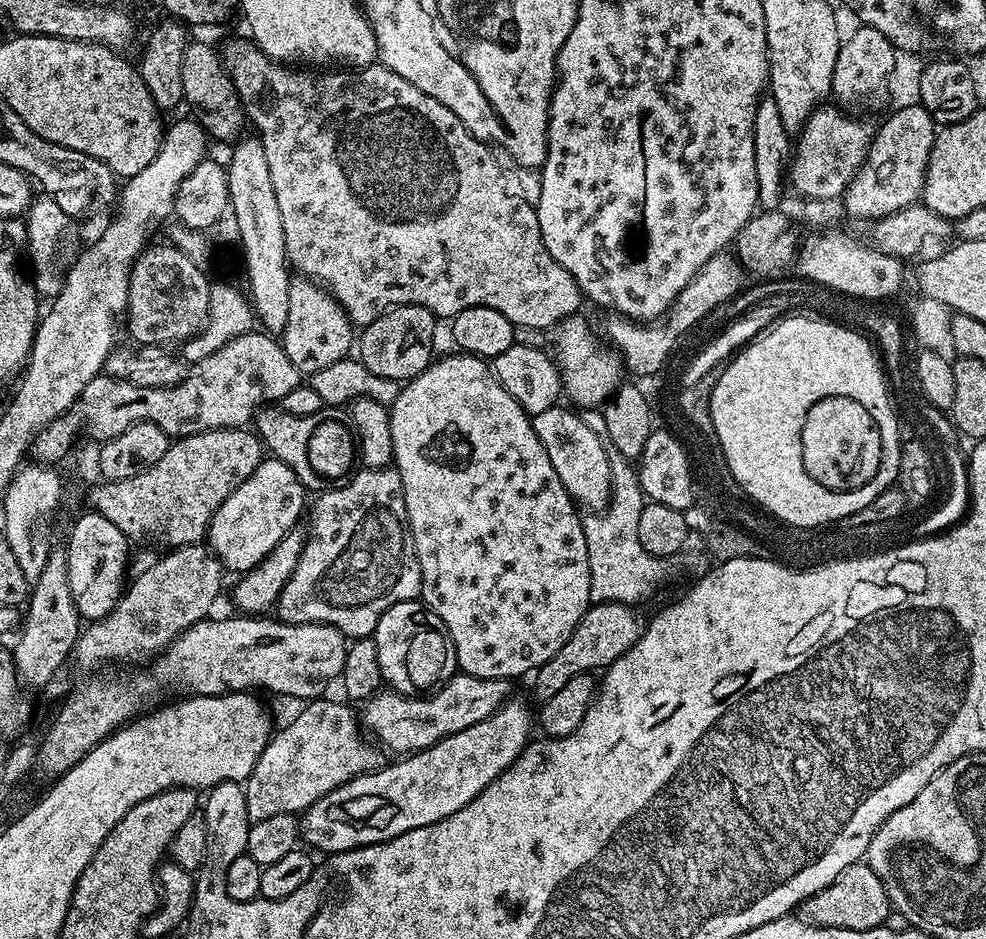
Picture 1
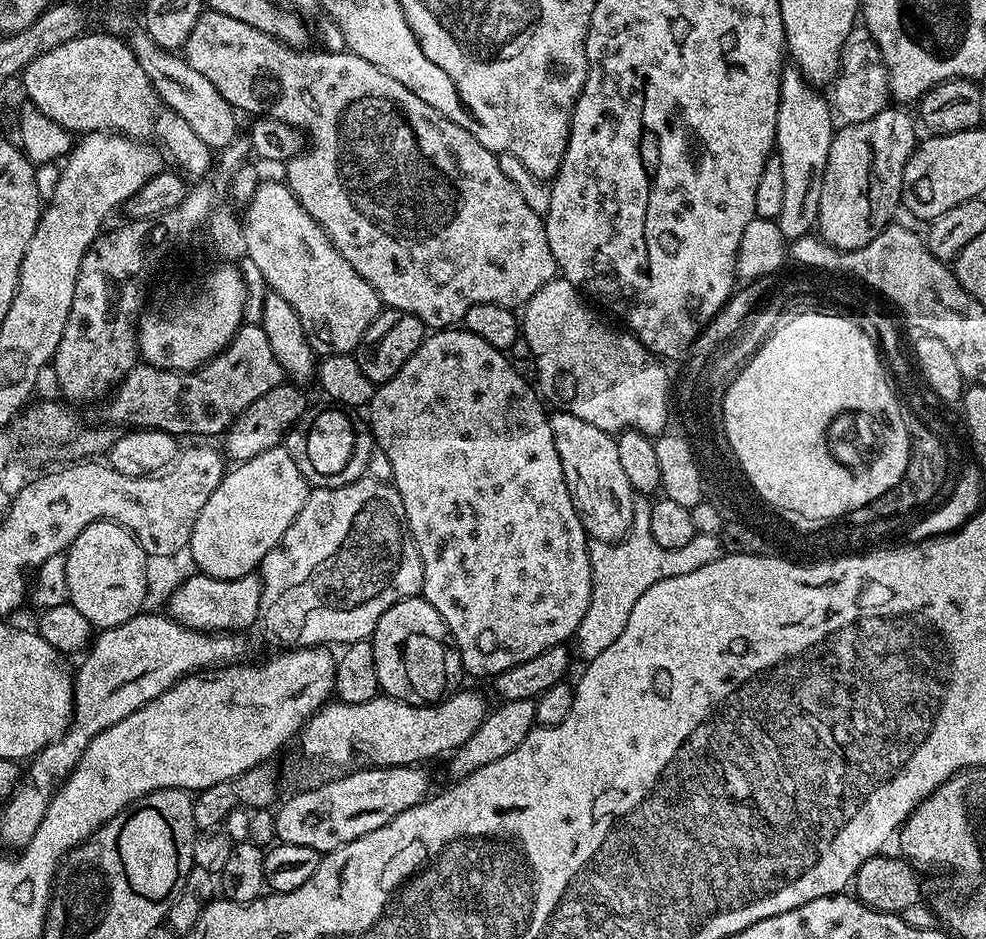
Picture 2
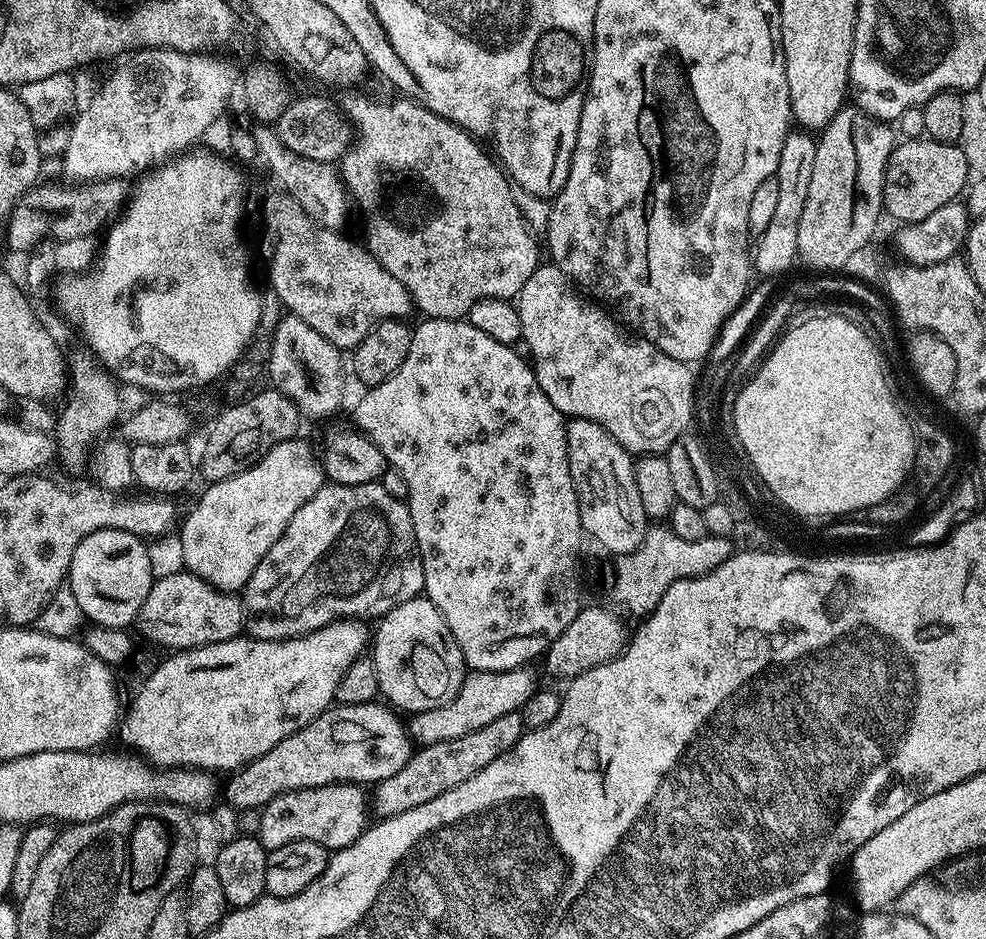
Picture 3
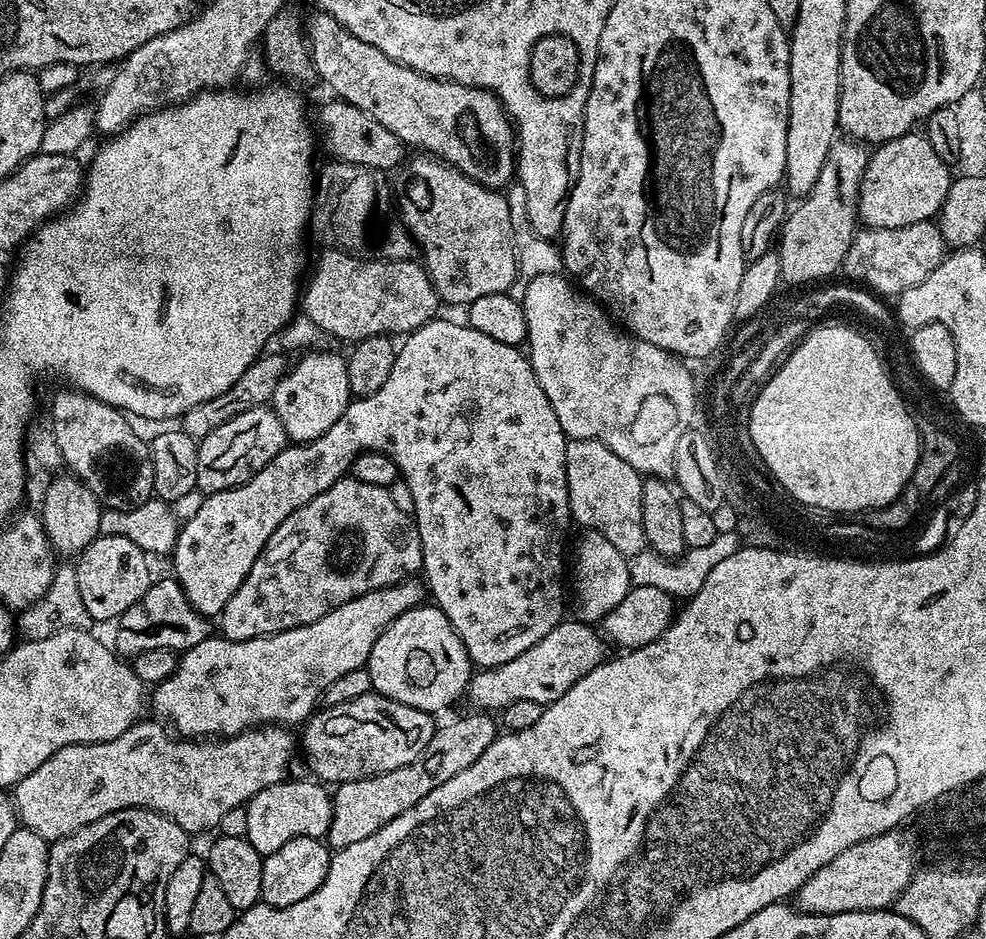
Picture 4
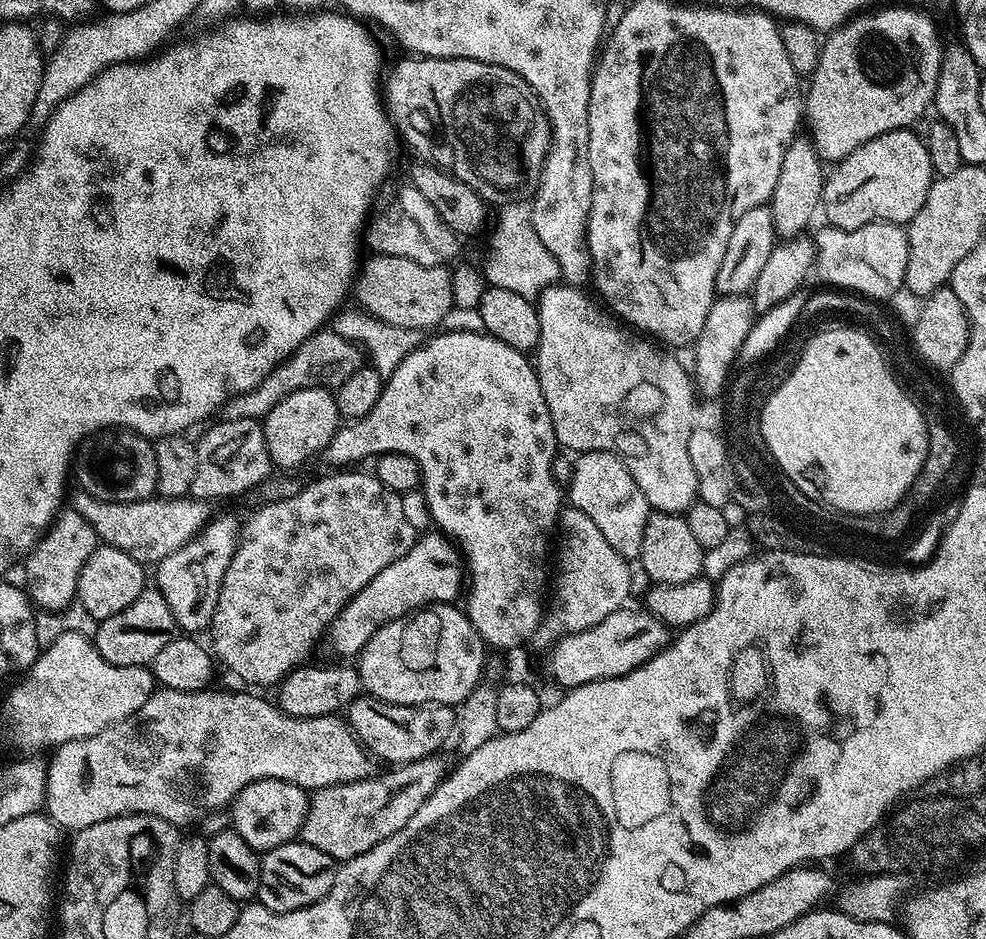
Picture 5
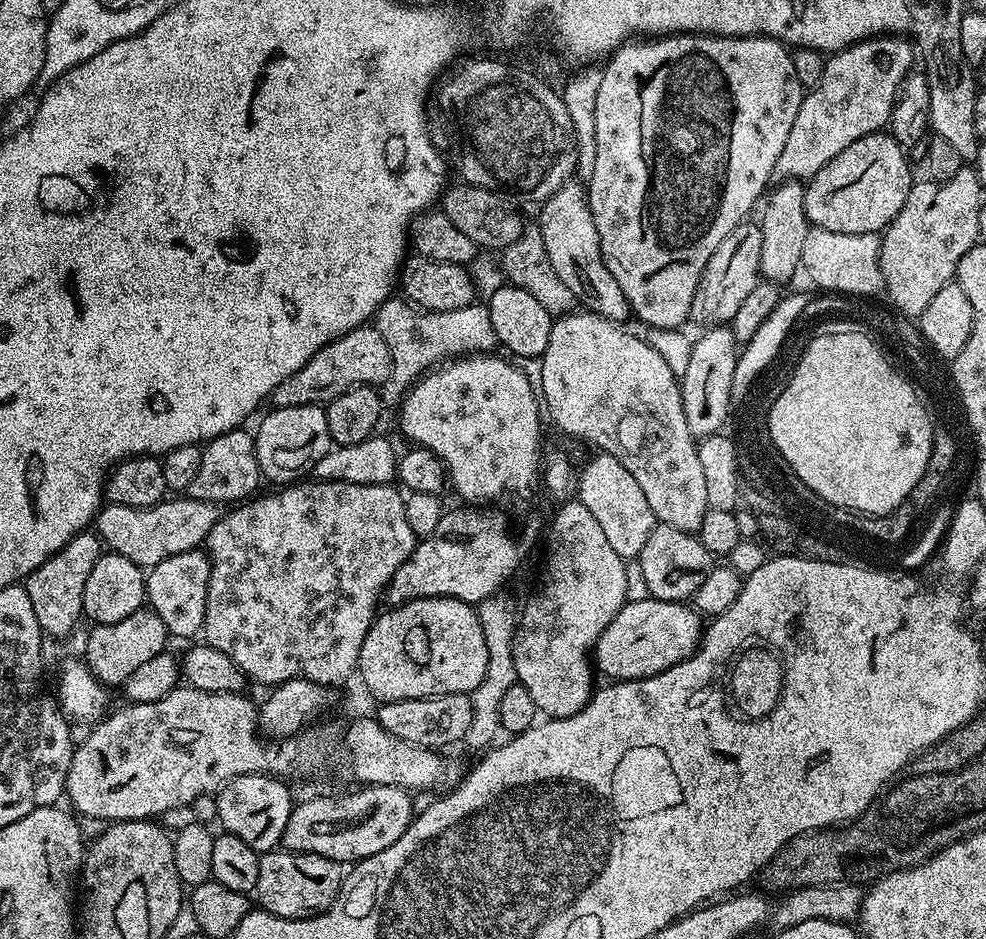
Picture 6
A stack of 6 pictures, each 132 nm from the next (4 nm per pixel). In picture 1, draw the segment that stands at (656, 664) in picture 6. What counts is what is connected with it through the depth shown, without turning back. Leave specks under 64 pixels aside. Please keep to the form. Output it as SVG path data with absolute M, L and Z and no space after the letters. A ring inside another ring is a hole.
M317 698L305 703L301 707L304 709L281 732L280 729L273 731L266 750L262 750L254 770L243 785L246 794L246 810L252 820L271 818L273 814L290 814L291 812L302 814L310 805L318 802L318 798L330 794L330 790L350 782L356 776L375 772L385 763L385 753L362 731L362 724L357 713L355 716L347 708L349 707L347 703L339 704L336 700L328 699Z

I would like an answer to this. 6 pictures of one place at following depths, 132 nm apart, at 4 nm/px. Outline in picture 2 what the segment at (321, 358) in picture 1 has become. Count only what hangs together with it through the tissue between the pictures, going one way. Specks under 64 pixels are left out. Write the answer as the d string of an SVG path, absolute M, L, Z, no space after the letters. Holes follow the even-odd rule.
M268 180L252 192L248 200L248 209L242 212L243 238L246 257L253 261L262 272L267 287L286 298L302 322L304 337L308 345L317 354L355 353L360 340L366 334L370 322L382 310L380 296L370 284L344 258L330 242L330 238L318 226L310 214L296 201L287 183Z

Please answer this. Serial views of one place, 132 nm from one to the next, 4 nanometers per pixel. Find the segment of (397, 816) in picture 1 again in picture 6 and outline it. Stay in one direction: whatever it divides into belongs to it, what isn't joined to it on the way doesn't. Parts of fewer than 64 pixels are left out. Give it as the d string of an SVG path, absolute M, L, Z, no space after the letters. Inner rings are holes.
M271 774L236 776L215 793L219 827L242 838L242 842L256 852L263 854L273 851L280 844L282 830L286 830L286 822L290 822L294 807L292 792L284 784L287 783L283 779Z

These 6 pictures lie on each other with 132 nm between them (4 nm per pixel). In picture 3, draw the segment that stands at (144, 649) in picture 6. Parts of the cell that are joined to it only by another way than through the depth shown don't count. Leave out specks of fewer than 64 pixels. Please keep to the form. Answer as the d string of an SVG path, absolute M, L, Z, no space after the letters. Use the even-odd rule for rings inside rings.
M183 570L153 583L146 602L142 602L142 610L138 610L134 628L150 643L161 644L167 650L201 648L235 640L244 632L244 601L231 592L216 591L202 578Z

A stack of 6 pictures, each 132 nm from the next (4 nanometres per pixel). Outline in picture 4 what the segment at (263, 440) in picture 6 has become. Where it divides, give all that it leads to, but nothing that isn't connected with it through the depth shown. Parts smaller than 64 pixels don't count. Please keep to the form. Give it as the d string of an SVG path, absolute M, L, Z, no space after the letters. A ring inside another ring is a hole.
M308 350L296 365L289 367L278 382L270 401L270 407L278 414L289 441L308 444L314 438L326 434L349 406L352 391L348 377L348 361L336 350Z

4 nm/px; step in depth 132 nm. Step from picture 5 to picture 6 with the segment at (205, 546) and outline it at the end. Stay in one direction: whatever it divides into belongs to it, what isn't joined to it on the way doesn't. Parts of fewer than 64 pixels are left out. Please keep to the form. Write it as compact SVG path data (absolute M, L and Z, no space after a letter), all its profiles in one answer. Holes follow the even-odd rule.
M195 550L175 554L147 569L144 581L146 604L158 618L162 618L162 626L166 626L169 637L201 635L211 565L203 551Z

